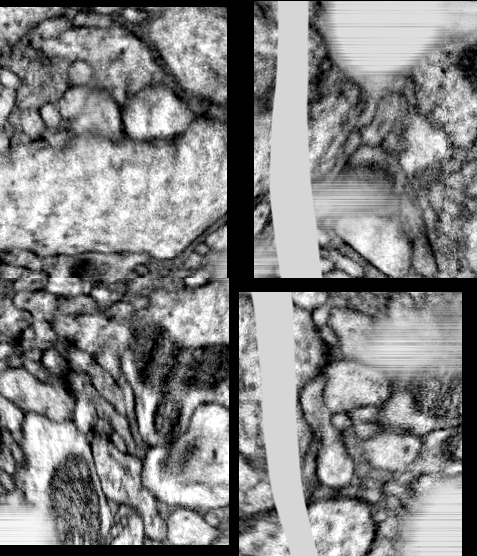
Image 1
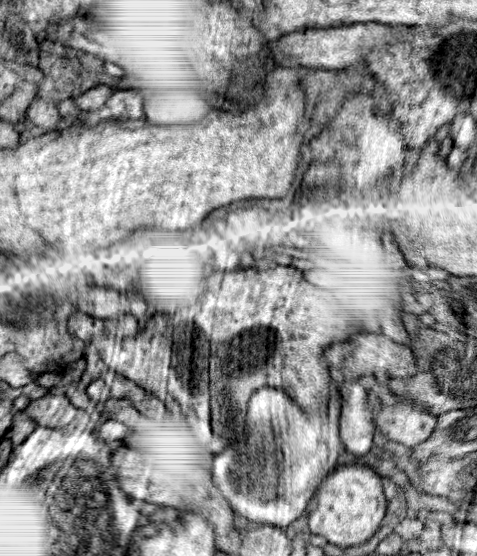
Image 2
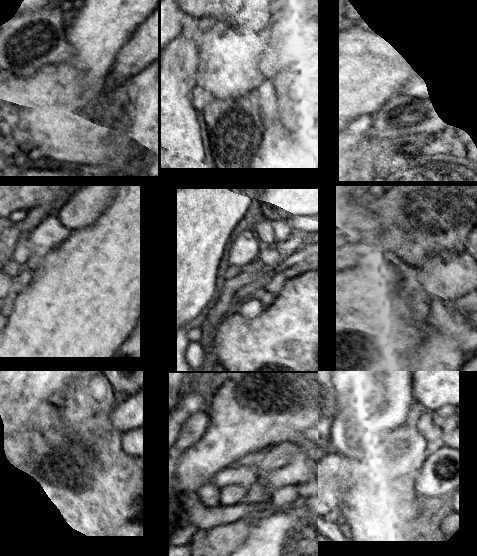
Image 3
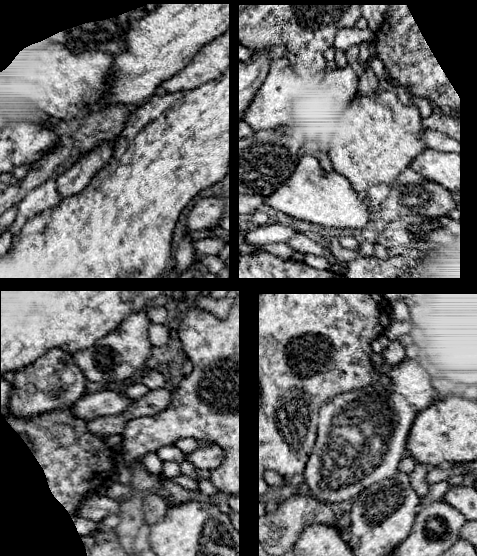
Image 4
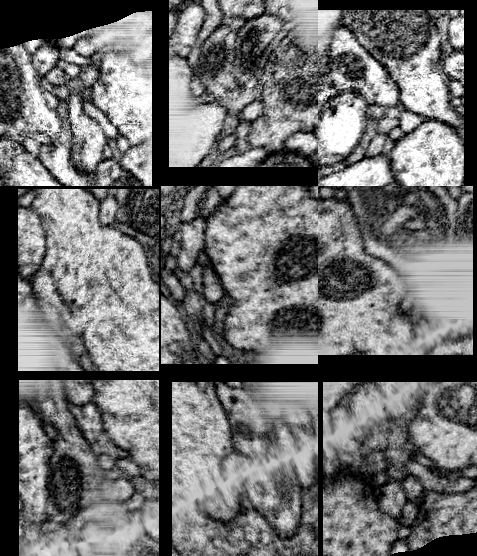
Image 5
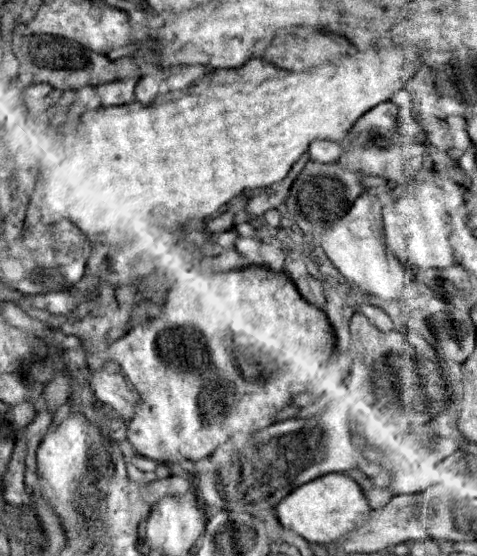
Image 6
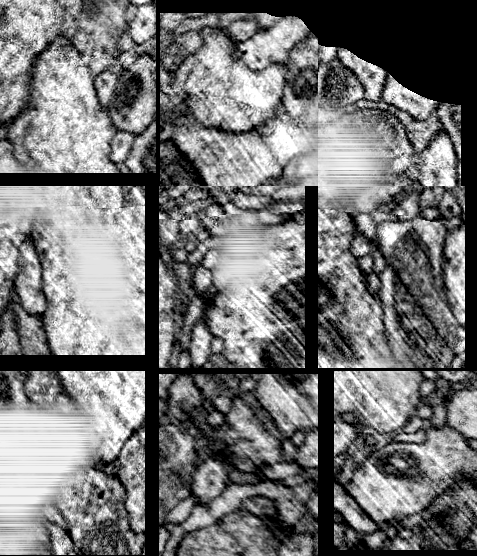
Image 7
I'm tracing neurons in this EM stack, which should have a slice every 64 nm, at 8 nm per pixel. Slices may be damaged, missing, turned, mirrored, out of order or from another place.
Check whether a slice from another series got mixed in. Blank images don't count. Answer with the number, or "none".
none

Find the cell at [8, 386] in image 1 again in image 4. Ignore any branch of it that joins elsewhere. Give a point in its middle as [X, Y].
[156, 507]

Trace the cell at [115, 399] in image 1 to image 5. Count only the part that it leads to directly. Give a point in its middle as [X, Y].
[369, 398]

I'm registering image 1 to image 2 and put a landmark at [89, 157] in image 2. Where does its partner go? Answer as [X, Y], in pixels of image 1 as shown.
[81, 170]

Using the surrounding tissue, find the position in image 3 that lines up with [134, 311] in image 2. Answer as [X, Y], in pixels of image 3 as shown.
[195, 409]

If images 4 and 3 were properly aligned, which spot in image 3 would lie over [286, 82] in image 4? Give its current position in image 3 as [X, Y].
[231, 43]

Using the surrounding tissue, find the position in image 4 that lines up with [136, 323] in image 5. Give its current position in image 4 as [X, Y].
[143, 202]

